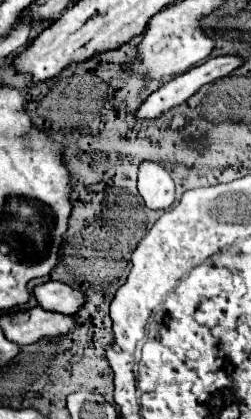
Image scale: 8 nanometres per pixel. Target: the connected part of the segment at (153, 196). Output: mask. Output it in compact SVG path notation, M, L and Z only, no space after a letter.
M142 163L138 173L138 193L148 209L168 209L174 203L174 181L158 163Z

